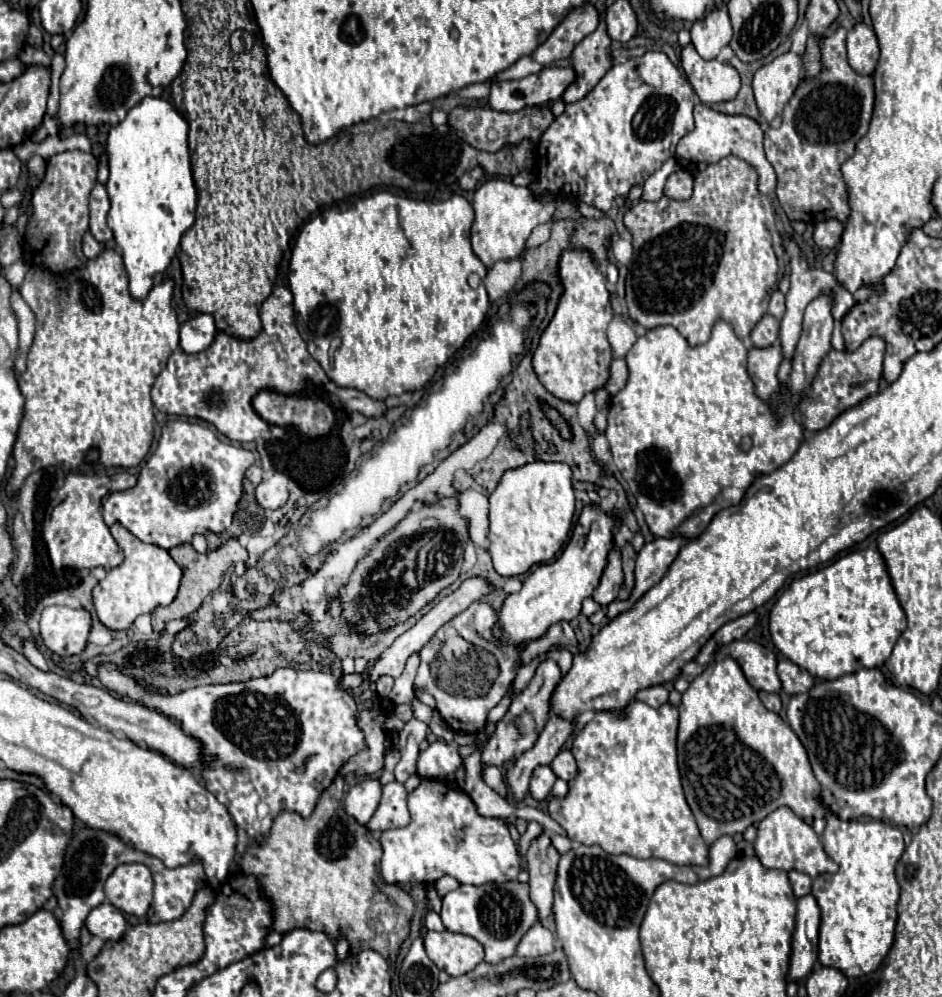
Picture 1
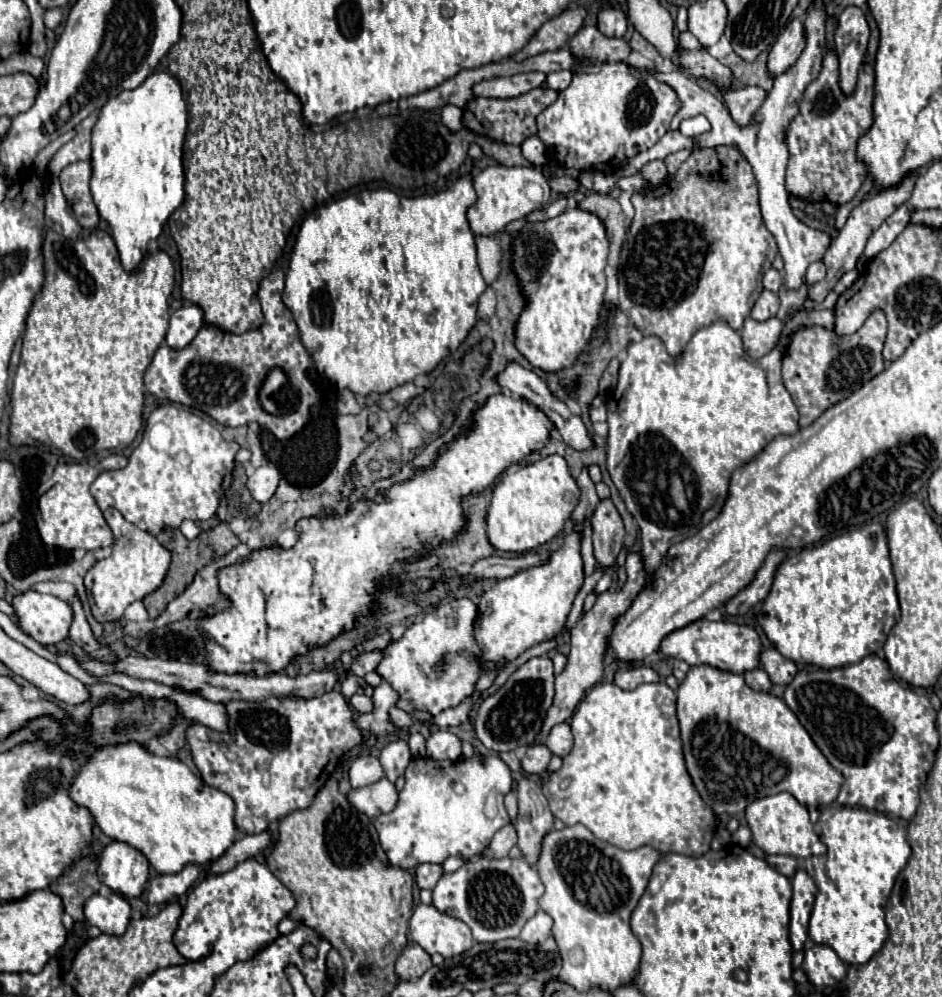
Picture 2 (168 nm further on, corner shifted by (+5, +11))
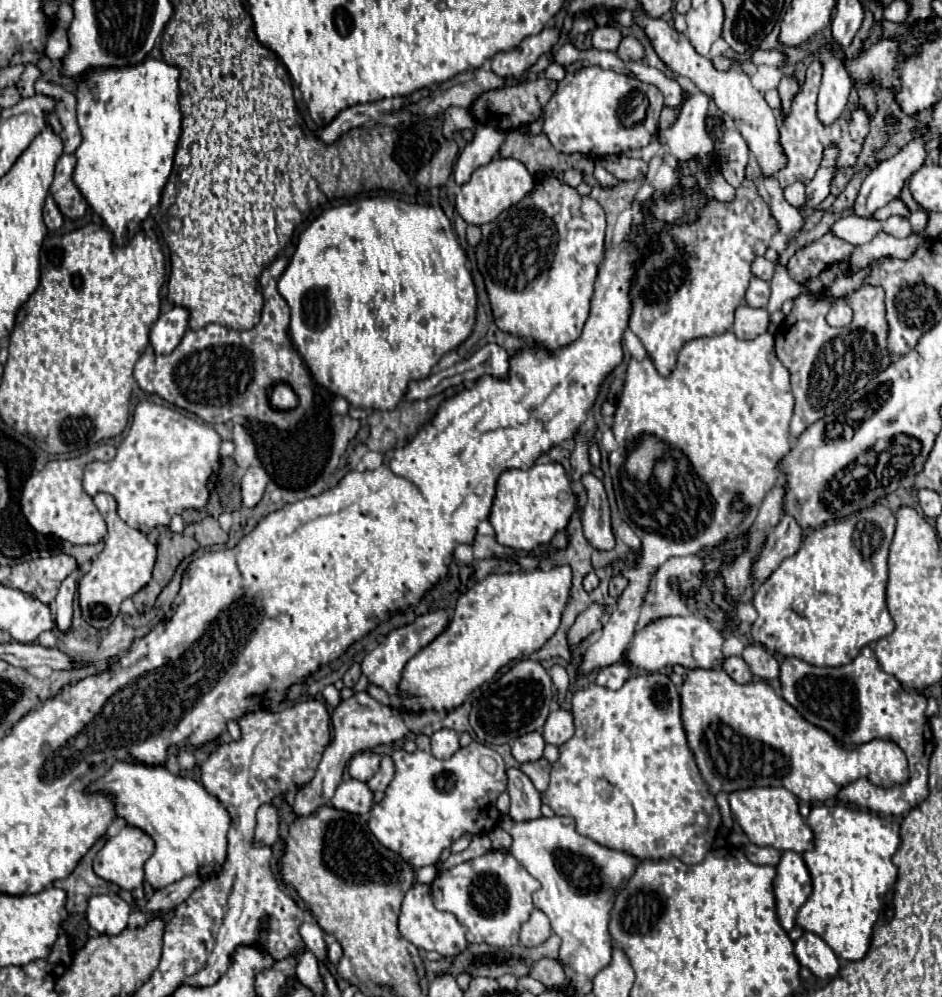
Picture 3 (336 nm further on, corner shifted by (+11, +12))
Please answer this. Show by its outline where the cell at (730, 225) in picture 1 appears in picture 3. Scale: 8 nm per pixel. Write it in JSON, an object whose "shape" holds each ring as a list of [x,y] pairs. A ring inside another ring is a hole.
{"shape":[[[743,181],[737,189],[737,197],[733,203],[721,203],[717,199],[709,199],[701,209],[699,219],[695,223],[683,223],[675,227],[661,225],[651,215],[645,217],[647,233],[657,233],[657,241],[649,241],[649,237],[639,235],[635,241],[645,243],[649,251],[647,259],[639,267],[635,275],[633,309],[629,319],[629,329],[641,339],[647,349],[647,355],[653,359],[655,369],[667,377],[677,363],[677,353],[687,341],[699,337],[713,337],[725,333],[733,327],[733,311],[745,299],[745,291],[751,279],[751,263],[757,256],[763,256],[769,246],[769,239],[777,231],[775,219],[769,211],[769,205],[757,193],[753,181]]]}

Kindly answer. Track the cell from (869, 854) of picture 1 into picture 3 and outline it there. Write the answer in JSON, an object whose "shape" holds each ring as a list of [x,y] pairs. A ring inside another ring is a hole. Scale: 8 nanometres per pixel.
{"shape":[[[813,805],[805,821],[815,835],[815,847],[803,853],[811,873],[813,893],[801,905],[797,925],[819,935],[837,957],[857,961],[865,957],[883,899],[897,881],[897,867],[891,863],[891,857],[899,847],[899,835],[877,813],[845,805]]]}

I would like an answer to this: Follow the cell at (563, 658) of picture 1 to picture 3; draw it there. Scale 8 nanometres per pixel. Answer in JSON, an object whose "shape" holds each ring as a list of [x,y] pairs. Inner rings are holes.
{"shape":[[[555,665],[555,667],[549,671],[549,675],[551,675],[551,681],[553,681],[553,685],[555,685],[557,703],[563,703],[565,693],[567,693],[567,687],[569,687],[569,675],[567,675],[567,671],[565,671],[563,667],[559,667],[559,665]]]}

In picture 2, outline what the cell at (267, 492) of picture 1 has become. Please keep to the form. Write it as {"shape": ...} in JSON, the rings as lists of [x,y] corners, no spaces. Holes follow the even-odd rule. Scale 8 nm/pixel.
{"shape":[[[267,464],[267,466],[257,468],[255,474],[249,476],[247,488],[249,488],[251,496],[253,496],[257,502],[265,504],[265,502],[275,494],[275,490],[277,490],[277,486],[279,486],[279,480],[281,480],[279,470],[277,470],[273,464]]]}

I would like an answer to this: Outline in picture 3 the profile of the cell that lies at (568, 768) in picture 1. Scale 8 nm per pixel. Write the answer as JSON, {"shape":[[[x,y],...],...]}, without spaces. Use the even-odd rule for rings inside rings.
{"shape":[[[555,709],[551,711],[551,715],[547,717],[545,729],[543,729],[543,737],[547,743],[551,745],[563,745],[569,737],[573,737],[573,713],[565,711],[565,709]]]}

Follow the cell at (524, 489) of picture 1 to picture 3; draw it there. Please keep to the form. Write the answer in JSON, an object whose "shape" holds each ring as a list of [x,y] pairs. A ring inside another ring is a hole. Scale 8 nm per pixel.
{"shape":[[[539,463],[527,471],[507,469],[501,473],[489,521],[501,545],[529,553],[539,545],[547,545],[559,531],[565,531],[573,511],[575,495],[565,469],[559,463]]]}

